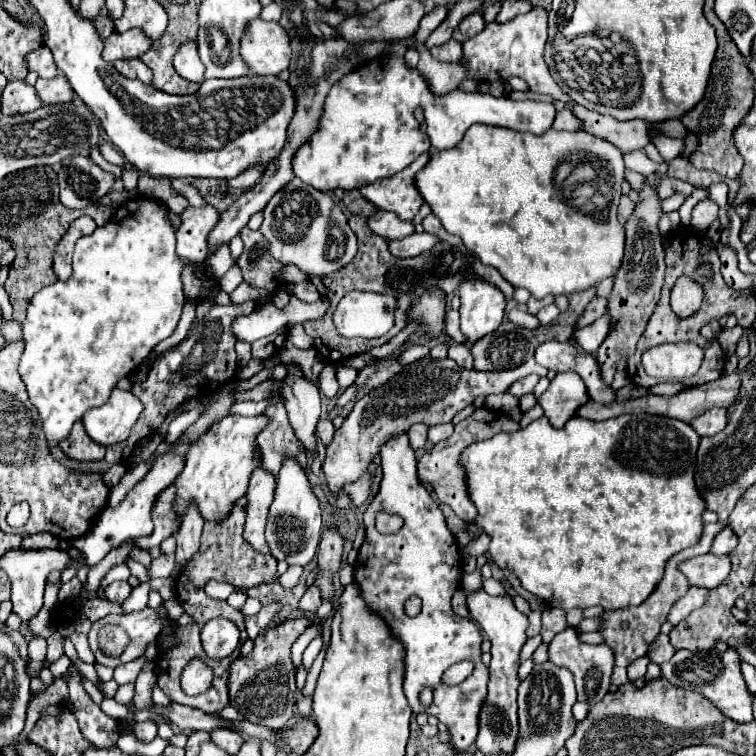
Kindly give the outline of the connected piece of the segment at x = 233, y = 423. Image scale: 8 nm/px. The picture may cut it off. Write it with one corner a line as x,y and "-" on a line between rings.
225,417
221,423
211,427
207,435
201,435
185,455
185,467
175,481
177,493
175,493
175,515
177,521
185,515
185,511
195,503
201,517
205,521
219,523
223,521
231,509
235,507
237,499
241,499
247,493
247,483
251,471
257,467
255,459
255,439
259,431
265,427
267,419
259,417

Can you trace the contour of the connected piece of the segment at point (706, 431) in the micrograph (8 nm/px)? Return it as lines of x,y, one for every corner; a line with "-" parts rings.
711,407
707,409
703,415
695,417
691,421
691,427
701,435
717,435
719,431
725,429
725,423
727,423
727,409
721,409
721,407

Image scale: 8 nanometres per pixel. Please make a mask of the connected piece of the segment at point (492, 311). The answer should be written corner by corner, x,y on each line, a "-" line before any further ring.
465,279
459,285
461,331
469,343
495,331
505,315
505,295
485,279

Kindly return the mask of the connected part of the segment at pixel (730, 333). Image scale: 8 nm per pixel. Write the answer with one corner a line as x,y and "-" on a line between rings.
735,325
733,329
723,329
719,335
717,335
717,341
721,343
721,347
725,349
727,355
733,355
735,351
735,345
739,341
739,337
743,335
743,329
739,325

